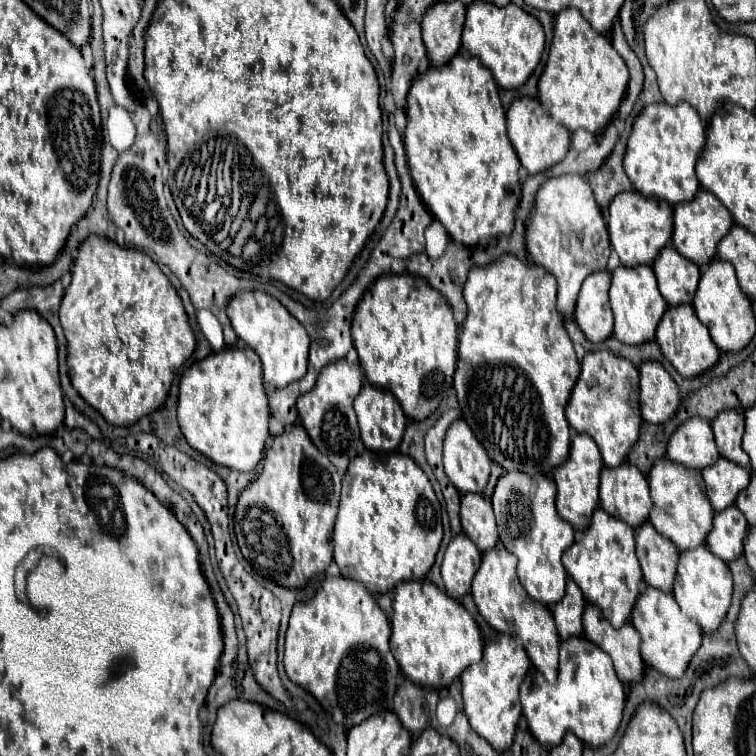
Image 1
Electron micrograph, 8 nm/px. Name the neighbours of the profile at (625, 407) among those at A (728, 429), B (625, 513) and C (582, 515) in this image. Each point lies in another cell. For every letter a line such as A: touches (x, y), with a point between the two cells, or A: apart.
A: apart
B: touches (616, 466)
C: touches (595, 442)

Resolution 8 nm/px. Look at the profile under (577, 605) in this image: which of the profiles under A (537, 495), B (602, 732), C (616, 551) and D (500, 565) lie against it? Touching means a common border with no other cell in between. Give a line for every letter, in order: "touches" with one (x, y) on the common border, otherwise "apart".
A: touches (564, 594)
B: touches (572, 637)
C: touches (579, 588)
D: touches (555, 624)

